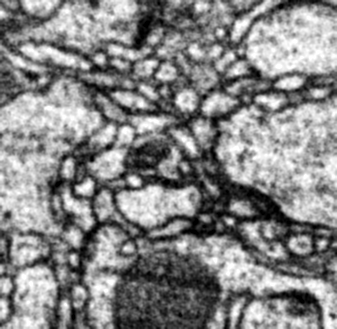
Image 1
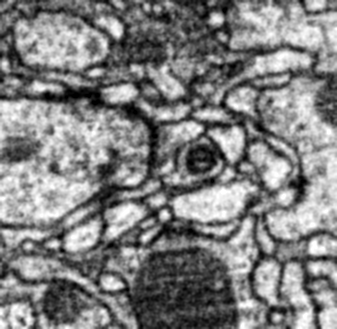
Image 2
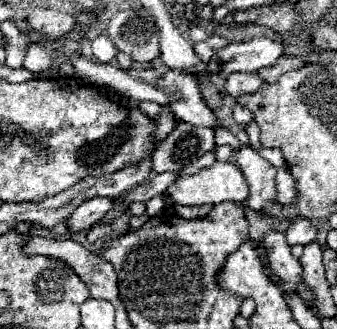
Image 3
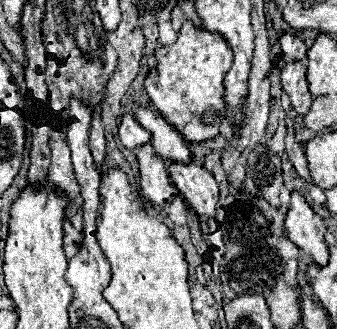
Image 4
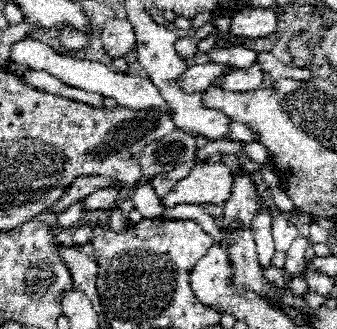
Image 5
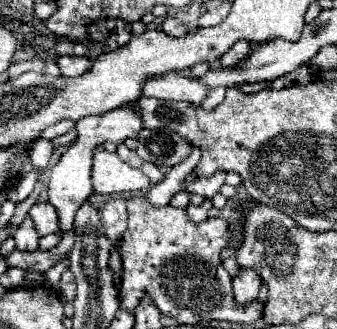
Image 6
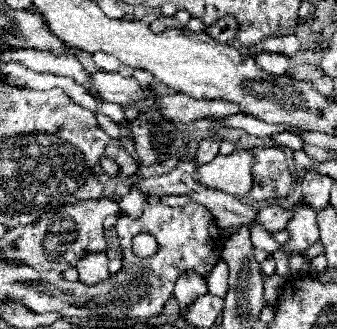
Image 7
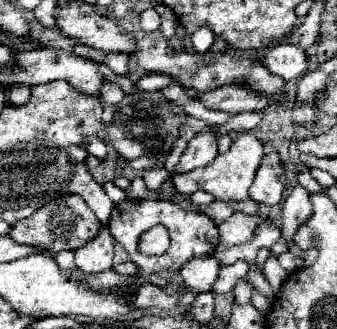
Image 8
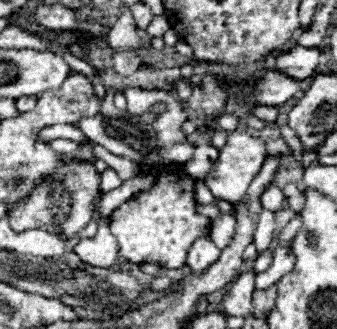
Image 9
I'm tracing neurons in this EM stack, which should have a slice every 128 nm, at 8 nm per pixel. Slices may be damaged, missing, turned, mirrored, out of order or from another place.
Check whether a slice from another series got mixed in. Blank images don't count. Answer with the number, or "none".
4

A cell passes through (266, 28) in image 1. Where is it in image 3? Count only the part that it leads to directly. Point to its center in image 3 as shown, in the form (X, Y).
(48, 23)

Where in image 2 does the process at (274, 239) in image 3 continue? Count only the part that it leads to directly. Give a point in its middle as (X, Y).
(300, 316)

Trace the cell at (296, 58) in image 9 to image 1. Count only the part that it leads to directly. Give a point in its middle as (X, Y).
(131, 101)

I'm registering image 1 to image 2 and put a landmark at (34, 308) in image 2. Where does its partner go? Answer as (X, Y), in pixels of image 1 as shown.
(325, 307)

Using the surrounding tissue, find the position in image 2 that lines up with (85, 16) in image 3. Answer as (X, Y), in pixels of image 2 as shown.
(94, 30)

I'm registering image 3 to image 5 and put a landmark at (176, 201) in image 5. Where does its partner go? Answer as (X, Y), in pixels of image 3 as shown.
(190, 194)

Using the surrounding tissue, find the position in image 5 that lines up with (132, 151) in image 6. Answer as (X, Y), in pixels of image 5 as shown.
(191, 158)

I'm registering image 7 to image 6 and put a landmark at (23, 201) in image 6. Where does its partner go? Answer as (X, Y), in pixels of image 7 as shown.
(313, 201)

